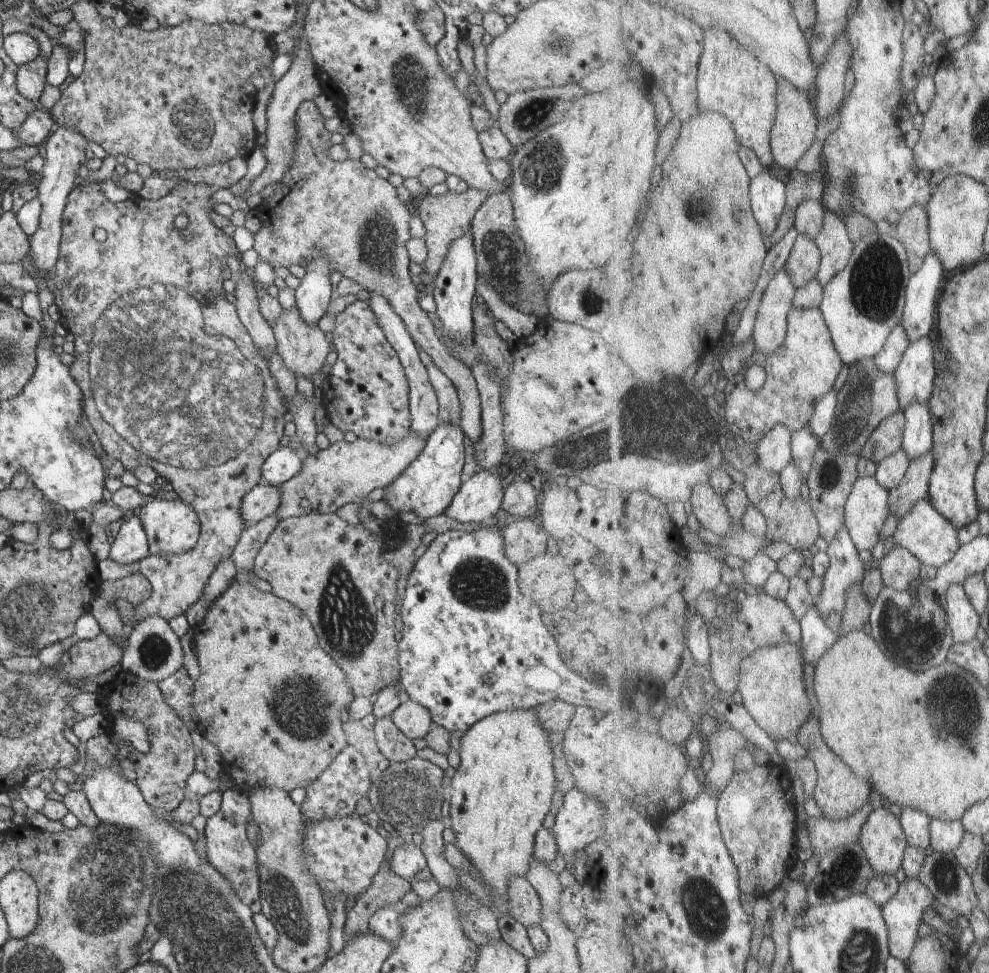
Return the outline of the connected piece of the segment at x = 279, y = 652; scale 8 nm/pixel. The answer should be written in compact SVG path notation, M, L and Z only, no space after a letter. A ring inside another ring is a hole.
M236 579L229 584L227 589L208 609L203 622L193 626L192 630L194 631L193 637L197 648L197 659L199 660L200 667L200 676L198 676L193 690L193 708L194 712L197 712L198 718L200 718L197 723L199 725L201 735L206 737L217 749L219 749L222 765L224 766L224 772L230 770L232 774L236 774L238 770L242 770L242 772L252 772L252 774L254 774L254 772L260 768L262 772L266 772L266 774L268 774L268 778L270 778L270 772L272 772L272 776L274 776L274 778L278 778L278 780L282 778L282 780L280 780L280 782L282 782L282 788L284 788L284 790L288 793L298 787L306 790L308 786L310 786L310 784L312 784L322 774L322 772L324 772L324 770L326 770L330 764L332 764L332 761L340 754L340 752L342 752L342 749L347 746L344 730L342 729L342 723L344 721L341 720L340 715L343 710L348 710L350 702L352 702L352 700L355 698L352 689L347 683L345 672L340 668L340 666L338 666L338 664L336 664L336 662L334 662L334 659L322 648L322 646L320 646L317 634L314 632L314 627L308 620L308 617L306 617L303 611L301 611L297 606L294 606L291 602L288 602L287 600L285 601L283 598L276 596L274 593L265 593L264 591L258 590L252 582L244 582L240 579Z

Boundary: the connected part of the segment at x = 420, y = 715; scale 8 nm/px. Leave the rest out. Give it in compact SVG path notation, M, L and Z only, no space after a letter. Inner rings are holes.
M409 700L391 714L392 722L406 735L406 738L425 738L434 725L428 709L420 703Z

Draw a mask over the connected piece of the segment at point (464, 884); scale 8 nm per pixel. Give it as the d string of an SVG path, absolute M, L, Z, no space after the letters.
M532 709L497 712L475 722L466 734L455 742L461 762L451 778L450 824L456 836L455 845L472 864L472 873L456 870L457 886L466 890L490 911L495 910L492 896L506 896L512 877L524 877L534 860L535 834L543 827L554 796L554 766L548 733L537 721Z

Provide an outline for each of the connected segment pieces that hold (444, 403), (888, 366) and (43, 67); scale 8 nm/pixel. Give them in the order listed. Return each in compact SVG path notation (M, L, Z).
M434 361L426 366L426 371L437 394L440 423L458 426L461 417L461 404L456 387Z
M903 324L900 325L892 333L891 340L888 341L886 348L874 358L876 364L886 374L895 375L912 345L913 342L911 341L907 328Z
M41 55L36 60L20 65L17 72L17 89L28 100L38 103L47 82L48 59Z

